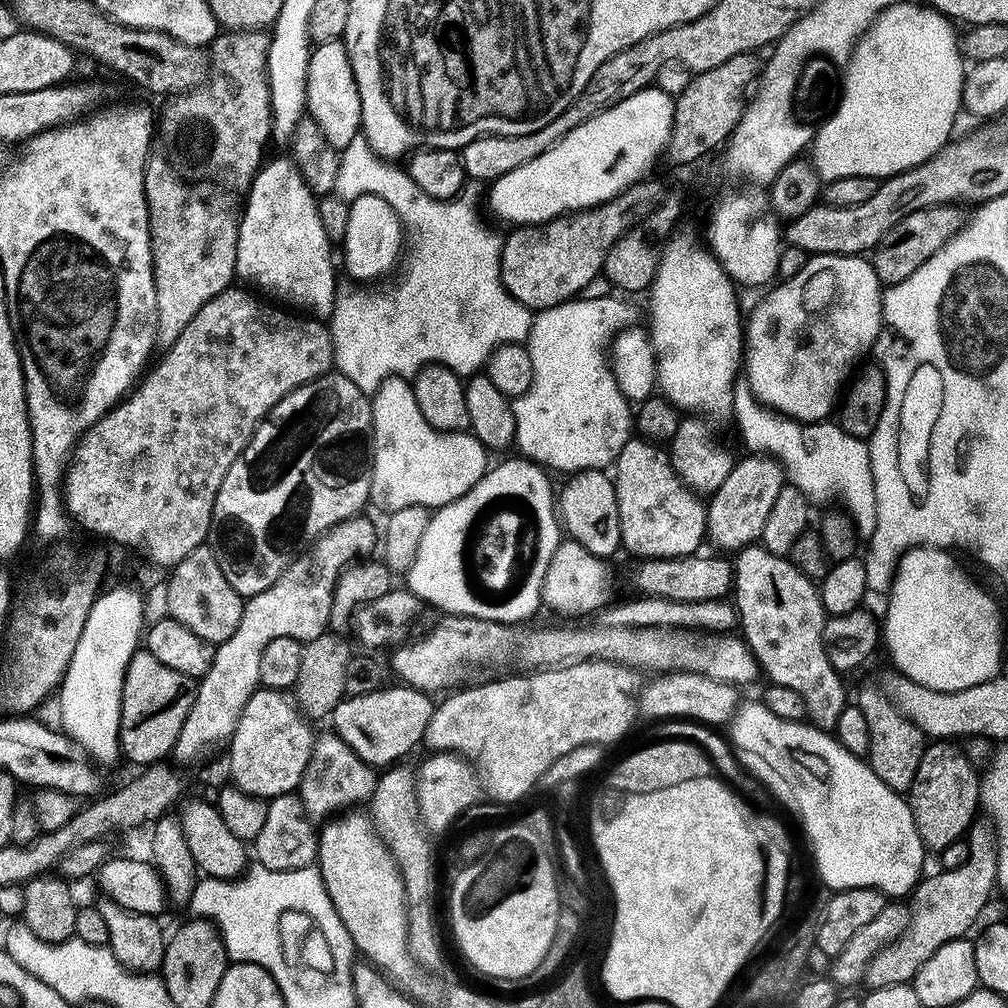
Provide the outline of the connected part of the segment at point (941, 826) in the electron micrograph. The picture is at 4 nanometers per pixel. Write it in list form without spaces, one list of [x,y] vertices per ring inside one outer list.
[[[938,740],[929,743],[918,766],[916,781],[910,789],[912,817],[925,849],[940,853],[950,842],[965,839],[973,820],[982,808],[981,773],[976,773],[972,760],[959,748],[959,743]]]

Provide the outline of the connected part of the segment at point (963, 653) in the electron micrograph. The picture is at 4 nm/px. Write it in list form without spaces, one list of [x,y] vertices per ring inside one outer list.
[[[910,548],[900,557],[900,563],[896,565],[894,579],[890,585],[890,597],[892,601],[888,604],[888,621],[885,619],[882,624],[882,640],[888,644],[888,652],[892,655],[892,660],[896,663],[895,667],[904,675],[922,686],[930,686],[934,690],[966,690],[966,686],[978,686],[987,680],[1001,675],[1002,668],[1000,663],[1004,660],[1004,620],[1000,617],[1000,608],[996,605],[996,600],[988,592],[983,592],[966,573],[960,569],[960,564],[955,560],[951,551],[942,548]]]

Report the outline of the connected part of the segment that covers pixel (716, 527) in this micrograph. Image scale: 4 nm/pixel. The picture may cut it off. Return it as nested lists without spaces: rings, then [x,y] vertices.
[[[748,454],[745,457],[745,460],[735,461],[726,482],[722,482],[722,486],[711,493],[707,503],[707,543],[716,547],[713,549],[729,552],[728,554],[760,540],[766,518],[770,518],[770,510],[774,510],[774,502],[778,502],[778,494],[786,486],[786,475],[780,461],[759,454]]]

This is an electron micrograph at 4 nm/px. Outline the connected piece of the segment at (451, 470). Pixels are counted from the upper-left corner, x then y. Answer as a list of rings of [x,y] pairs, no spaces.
[[[392,377],[374,393],[372,401],[372,447],[371,505],[391,514],[410,505],[422,505],[435,510],[441,508],[475,487],[488,469],[488,450],[472,433],[440,432],[426,422],[418,409],[411,383],[405,377]]]

